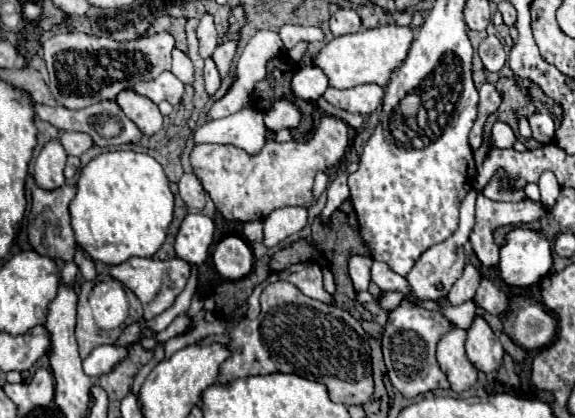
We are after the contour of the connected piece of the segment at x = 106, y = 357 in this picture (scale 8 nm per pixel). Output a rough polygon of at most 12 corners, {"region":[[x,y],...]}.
{"region":[[97,346],[84,372],[99,378],[127,356],[131,346]]}

